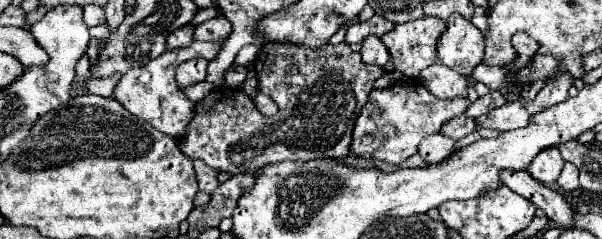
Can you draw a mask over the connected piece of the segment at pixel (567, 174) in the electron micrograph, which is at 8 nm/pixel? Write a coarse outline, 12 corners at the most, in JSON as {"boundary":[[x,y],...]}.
{"boundary":[[565,162],[557,184],[561,190],[579,188],[579,170]]}

